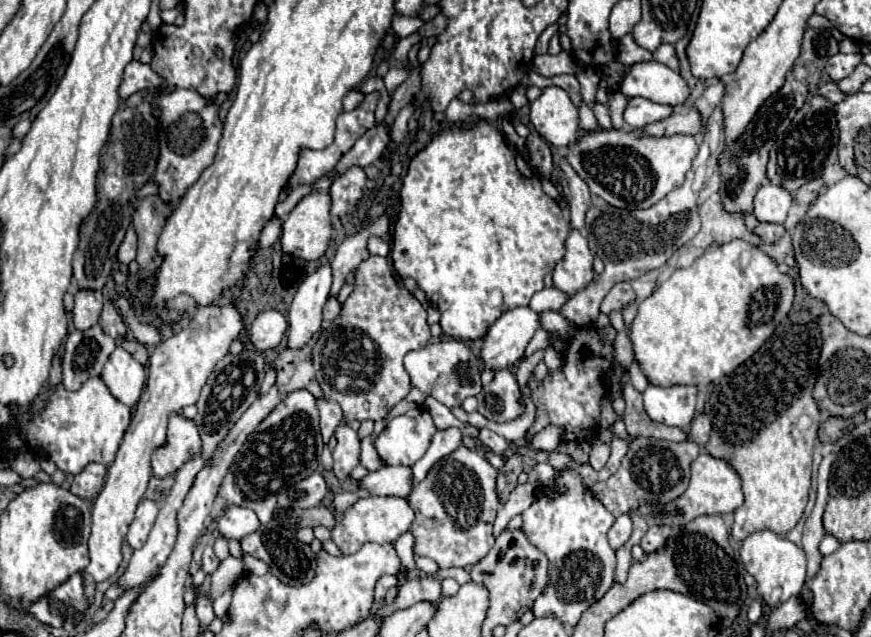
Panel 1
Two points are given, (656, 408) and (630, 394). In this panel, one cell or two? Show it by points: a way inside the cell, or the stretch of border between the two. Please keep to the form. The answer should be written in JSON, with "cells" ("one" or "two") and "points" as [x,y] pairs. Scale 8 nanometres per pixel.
{"cells":"two","points":[[643,393],[642,399],[644,399],[646,415],[649,415],[649,418],[654,420],[654,423],[688,429]]}

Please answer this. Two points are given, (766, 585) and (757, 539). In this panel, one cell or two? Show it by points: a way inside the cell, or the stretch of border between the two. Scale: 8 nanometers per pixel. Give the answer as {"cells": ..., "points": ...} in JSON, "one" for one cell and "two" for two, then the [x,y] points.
{"cells":"one","points":[[762,562]]}

